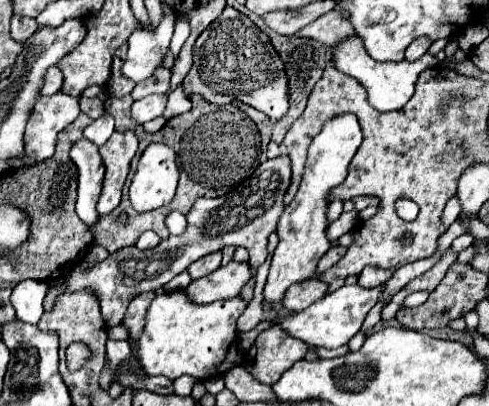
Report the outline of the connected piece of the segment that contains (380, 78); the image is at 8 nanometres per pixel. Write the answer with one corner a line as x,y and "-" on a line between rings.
357,36
347,38
347,40
339,42
337,46
333,46
333,66
337,70
341,70
343,74
359,80
369,94
369,104
381,112
399,110
401,106
405,106
405,102
413,96
415,82
417,82
419,74
435,64
437,64
437,58
429,56
429,54
425,54
421,60
415,60
415,62
407,62
407,60
403,60
403,62
375,62
373,58
369,58
369,54
363,48
363,42

